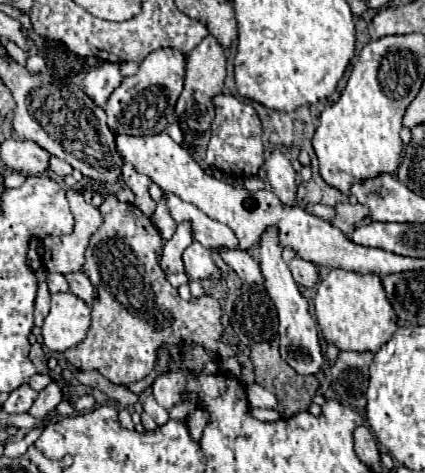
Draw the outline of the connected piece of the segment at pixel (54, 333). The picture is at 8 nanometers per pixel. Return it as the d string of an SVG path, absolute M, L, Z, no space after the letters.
M71 292L51 296L51 312L43 324L43 342L49 350L65 352L79 344L91 324L91 308Z

